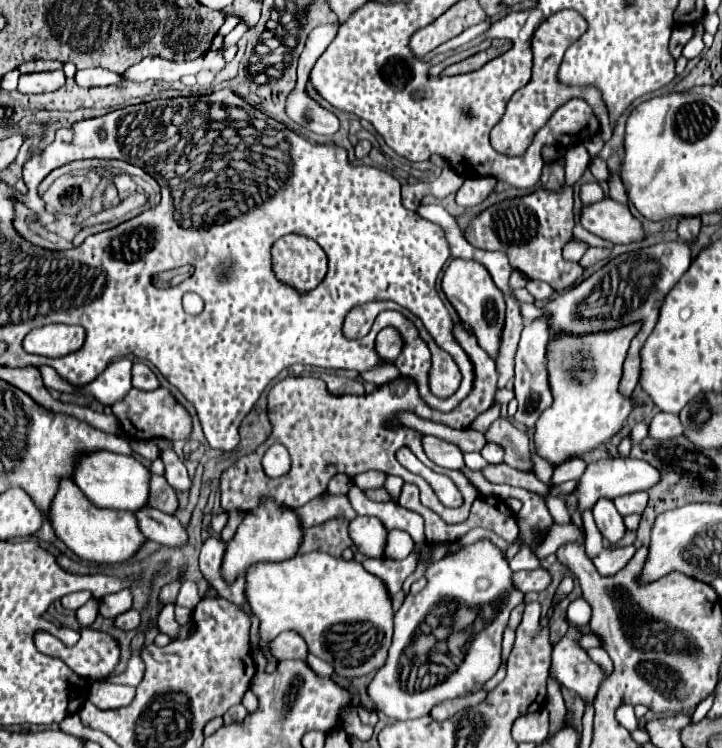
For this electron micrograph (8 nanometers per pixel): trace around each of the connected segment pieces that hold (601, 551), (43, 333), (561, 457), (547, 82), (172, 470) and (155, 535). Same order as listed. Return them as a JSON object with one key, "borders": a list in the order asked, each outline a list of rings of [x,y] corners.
{"borders":[[[[584,510],[582,514],[584,520],[584,530],[586,530],[586,554],[588,558],[594,562],[596,570],[602,576],[612,576],[616,572],[620,572],[634,556],[636,548],[634,546],[626,546],[626,548],[606,548],[602,544],[602,534],[594,524],[592,518],[592,510]]],[[[48,324],[32,330],[24,338],[24,350],[42,356],[64,356],[76,352],[84,346],[86,332],[82,326],[66,326],[66,324]]],[[[640,322],[620,326],[616,330],[604,330],[600,334],[560,334],[560,338],[550,340],[546,358],[548,384],[554,402],[536,422],[534,444],[538,454],[552,466],[566,462],[570,456],[584,456],[624,428],[626,418],[636,408],[636,402],[632,396],[624,398],[618,386],[622,380],[626,352],[638,330]]],[[[562,10],[562,12],[556,12],[556,14],[546,18],[540,24],[540,28],[534,32],[534,38],[532,38],[532,42],[534,42],[532,82],[528,86],[520,88],[508,100],[508,106],[506,106],[506,112],[504,112],[502,120],[491,130],[490,143],[497,152],[508,154],[508,156],[522,154],[530,146],[536,130],[540,130],[548,122],[548,118],[564,104],[564,100],[570,100],[570,98],[582,98],[582,100],[586,100],[592,106],[596,118],[600,118],[600,134],[598,136],[602,140],[610,140],[612,126],[610,126],[608,108],[604,106],[600,90],[596,90],[596,86],[568,86],[568,84],[562,84],[558,80],[558,68],[560,68],[564,50],[572,42],[576,42],[587,28],[586,20],[578,12]]],[[[170,448],[170,450],[162,450],[160,452],[160,458],[166,466],[166,480],[168,484],[174,488],[174,490],[188,490],[190,488],[190,476],[186,472],[186,466],[184,462],[176,456],[176,452]]],[[[144,506],[144,510],[136,510],[136,520],[140,526],[140,532],[158,544],[168,546],[182,546],[186,542],[186,528],[178,522],[176,516],[160,512],[152,506]]]]}

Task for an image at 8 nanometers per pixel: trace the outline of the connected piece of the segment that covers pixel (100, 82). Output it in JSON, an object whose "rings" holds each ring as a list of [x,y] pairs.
{"rings":[[[88,68],[88,70],[78,70],[74,76],[76,84],[82,88],[92,88],[92,86],[110,86],[110,84],[120,84],[122,76],[108,72],[104,68]]]}

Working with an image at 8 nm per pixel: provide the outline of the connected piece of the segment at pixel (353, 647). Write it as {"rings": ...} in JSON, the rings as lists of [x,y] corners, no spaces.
{"rings":[[[308,552],[282,562],[256,562],[246,570],[246,602],[250,604],[254,616],[260,620],[260,648],[268,662],[275,662],[268,646],[284,630],[298,632],[312,654],[330,662],[336,674],[346,678],[366,676],[384,666],[388,648],[392,644],[392,604],[386,586],[380,578],[374,578],[364,570],[362,564],[342,558],[334,558],[324,552]]]}

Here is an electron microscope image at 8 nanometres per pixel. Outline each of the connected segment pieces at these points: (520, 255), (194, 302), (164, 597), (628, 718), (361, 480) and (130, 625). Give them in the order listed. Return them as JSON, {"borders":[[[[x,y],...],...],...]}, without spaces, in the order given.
{"borders":[[[[574,144],[566,148],[564,158],[568,169],[565,171],[564,186],[558,192],[536,190],[528,196],[502,200],[480,212],[476,218],[472,218],[464,230],[464,238],[472,246],[482,250],[506,252],[512,268],[518,268],[530,280],[548,282],[554,290],[564,290],[568,286],[574,286],[584,272],[580,264],[566,262],[562,258],[562,246],[572,238],[572,228],[574,228],[572,186],[588,168],[590,154],[582,144]]],[[[191,293],[183,296],[182,304],[187,313],[201,313],[204,307],[203,300],[197,294]]],[[[176,580],[176,582],[172,582],[172,584],[168,584],[168,586],[164,586],[164,588],[160,590],[160,600],[162,600],[162,604],[176,602],[178,590],[180,590],[180,582],[178,582],[178,580]]],[[[630,704],[618,706],[618,710],[616,710],[616,720],[618,720],[628,732],[632,732],[632,730],[638,728],[638,720],[636,720],[636,716],[634,716],[634,706],[630,706]]],[[[364,472],[364,474],[358,474],[354,478],[354,484],[360,488],[360,490],[372,490],[372,488],[382,488],[384,486],[384,480],[386,480],[386,474],[384,472]]],[[[128,610],[114,618],[114,626],[120,630],[138,630],[140,628],[140,612]]]]}

